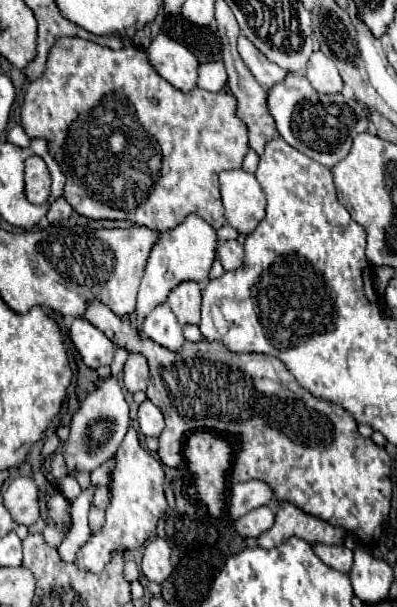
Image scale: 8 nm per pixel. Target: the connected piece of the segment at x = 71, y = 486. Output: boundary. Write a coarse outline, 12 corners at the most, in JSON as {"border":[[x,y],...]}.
{"border":[[73,476],[59,484],[63,496],[71,502],[81,494]]}

